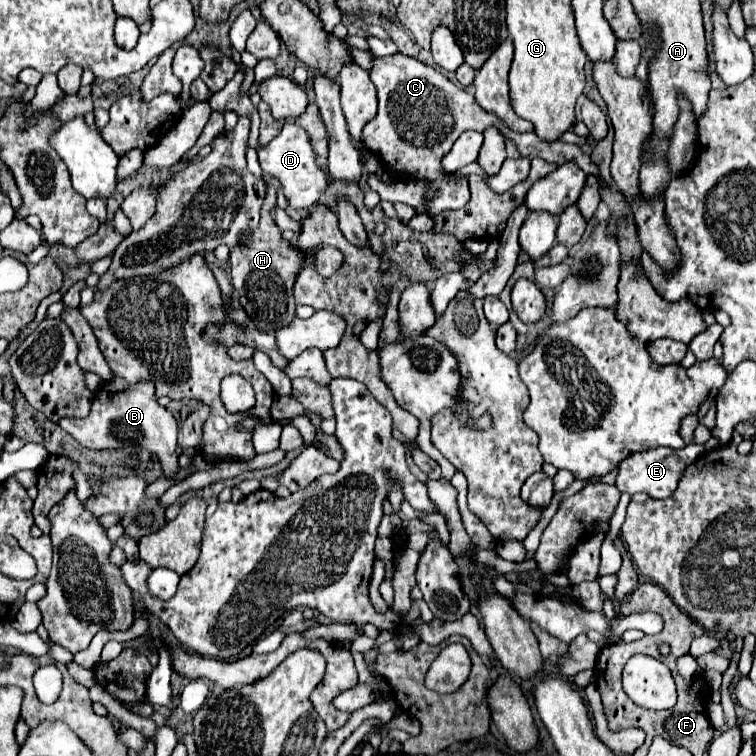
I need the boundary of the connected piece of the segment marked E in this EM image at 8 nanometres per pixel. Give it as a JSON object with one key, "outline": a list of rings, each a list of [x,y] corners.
{"outline":[[[687,444],[685,448],[679,448],[679,450],[653,448],[653,450],[631,454],[621,462],[615,484],[621,492],[629,492],[629,494],[647,492],[651,498],[667,498],[675,492],[679,484],[679,476],[683,474],[683,468],[687,468],[687,464],[693,464],[699,456],[703,456],[703,452],[705,452],[705,444]]]}

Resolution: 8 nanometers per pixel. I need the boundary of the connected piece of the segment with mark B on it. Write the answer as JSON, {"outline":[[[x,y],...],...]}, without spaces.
{"outline":[[[113,376],[105,380],[101,388],[93,396],[91,412],[81,420],[59,420],[59,426],[69,432],[83,448],[89,450],[149,450],[159,456],[163,472],[167,476],[175,476],[179,470],[177,464],[177,424],[171,412],[157,402],[155,386],[151,380],[139,380],[135,384]]]}

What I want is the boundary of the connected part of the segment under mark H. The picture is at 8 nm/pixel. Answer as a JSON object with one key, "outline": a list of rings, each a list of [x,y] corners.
{"outline":[[[267,188],[267,196],[261,208],[261,222],[255,232],[251,232],[251,240],[243,240],[243,244],[235,246],[229,254],[231,264],[231,280],[237,292],[237,298],[255,328],[265,332],[275,332],[287,326],[289,320],[295,318],[295,302],[293,302],[293,282],[295,274],[301,268],[301,254],[291,248],[289,242],[281,238],[279,228],[273,222],[273,206],[275,206],[275,188]]]}

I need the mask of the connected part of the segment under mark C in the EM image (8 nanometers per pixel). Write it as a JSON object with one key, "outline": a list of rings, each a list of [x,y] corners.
{"outline":[[[401,52],[391,56],[375,56],[371,54],[371,80],[377,86],[379,110],[375,120],[367,122],[363,128],[363,144],[383,162],[385,172],[397,174],[401,178],[419,178],[431,182],[431,190],[427,192],[429,198],[429,216],[435,216],[443,210],[457,210],[463,208],[469,200],[467,180],[455,180],[453,174],[447,174],[441,168],[443,154],[451,148],[451,144],[459,138],[465,130],[483,132],[487,126],[497,126],[501,134],[511,138],[523,156],[539,156],[547,162],[563,164],[567,160],[575,160],[585,174],[599,174],[597,166],[591,162],[587,154],[581,152],[577,144],[563,144],[563,142],[545,142],[537,138],[535,132],[517,134],[509,130],[495,114],[483,112],[475,98],[465,92],[463,88],[455,86],[449,78],[445,78],[439,70],[403,56]]]}

